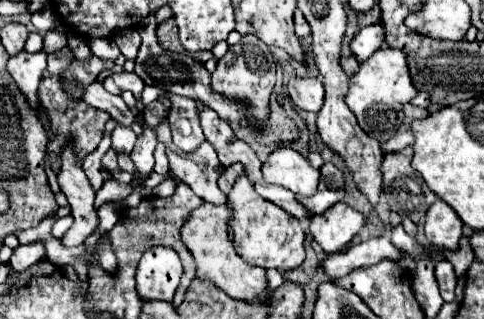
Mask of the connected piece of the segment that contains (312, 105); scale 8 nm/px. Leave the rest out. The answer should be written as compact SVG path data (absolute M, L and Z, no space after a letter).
M297 75L287 85L287 91L289 91L289 97L293 99L293 103L303 111L317 113L323 105L325 91L323 91L323 83L319 77L311 77L311 75L299 77Z

